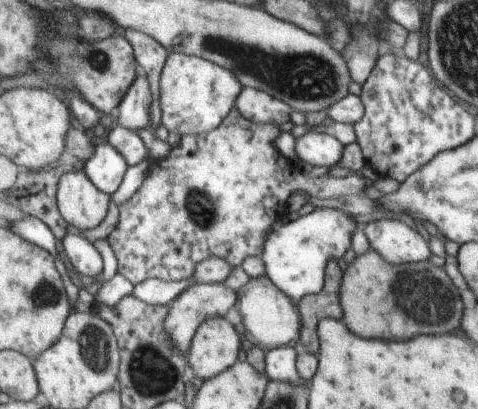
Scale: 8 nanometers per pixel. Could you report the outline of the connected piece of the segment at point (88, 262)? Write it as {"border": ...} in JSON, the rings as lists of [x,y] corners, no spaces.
{"border":[[[70,231],[62,238],[69,262],[83,277],[102,273],[103,260],[95,246],[77,231]]]}

